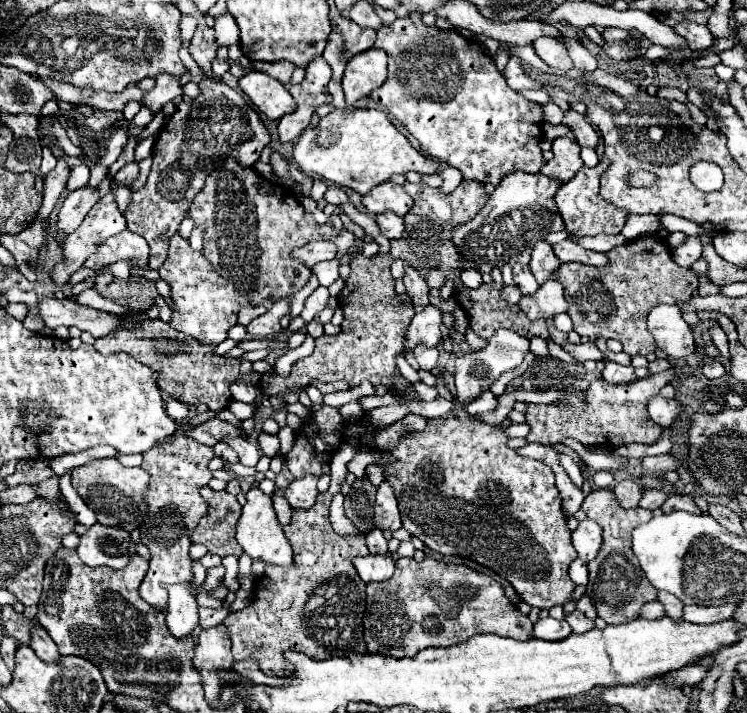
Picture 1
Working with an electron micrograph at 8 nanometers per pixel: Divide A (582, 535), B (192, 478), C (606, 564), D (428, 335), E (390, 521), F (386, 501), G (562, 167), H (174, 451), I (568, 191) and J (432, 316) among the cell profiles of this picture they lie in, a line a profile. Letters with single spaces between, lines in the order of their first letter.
A
B H
C
D J
E F
G
I

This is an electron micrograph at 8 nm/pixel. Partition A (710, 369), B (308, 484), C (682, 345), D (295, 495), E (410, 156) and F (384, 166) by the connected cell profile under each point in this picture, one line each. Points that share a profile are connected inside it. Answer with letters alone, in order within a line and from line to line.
A
B D
C
E F

